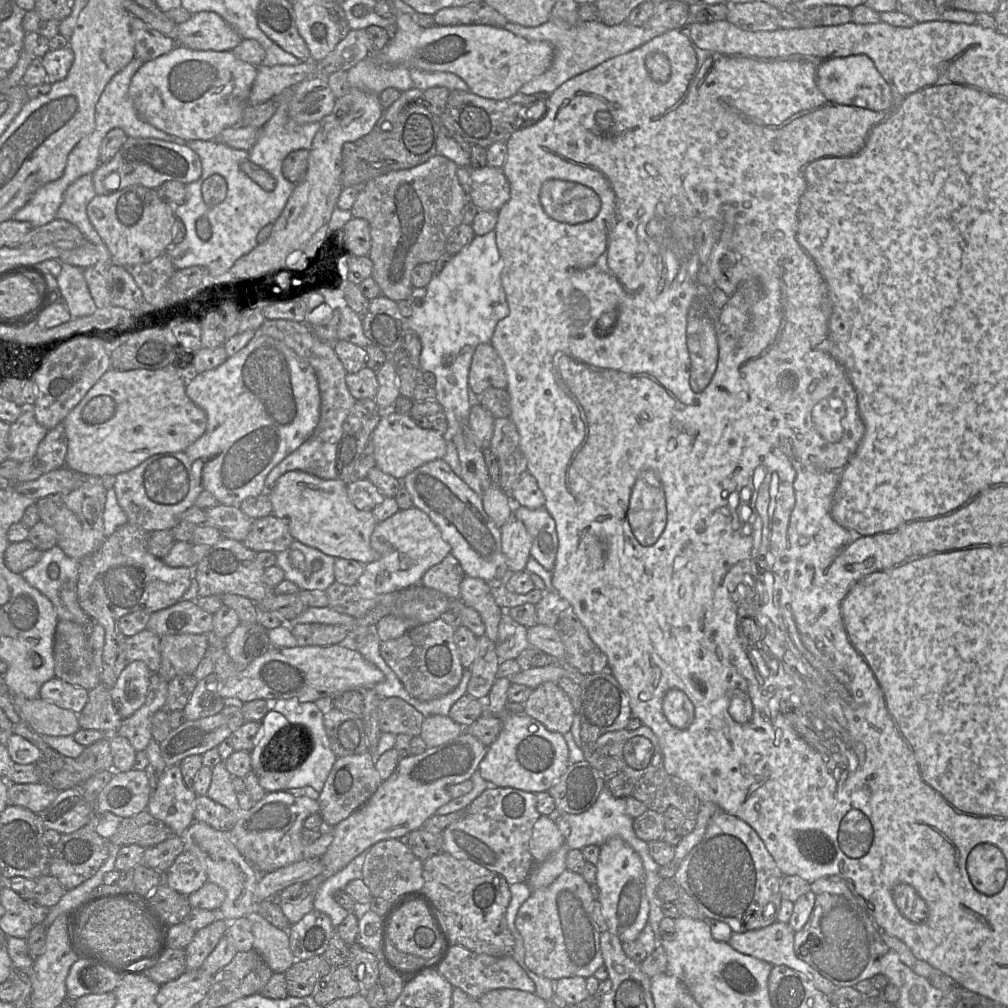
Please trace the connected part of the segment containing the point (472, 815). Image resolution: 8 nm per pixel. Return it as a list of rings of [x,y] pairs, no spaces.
[[[488,782],[488,788],[466,808],[465,814],[443,830],[442,851],[468,858],[481,866],[505,877],[509,885],[527,882],[534,867],[530,853],[533,827],[541,814],[537,810],[536,794],[511,787],[497,787]]]

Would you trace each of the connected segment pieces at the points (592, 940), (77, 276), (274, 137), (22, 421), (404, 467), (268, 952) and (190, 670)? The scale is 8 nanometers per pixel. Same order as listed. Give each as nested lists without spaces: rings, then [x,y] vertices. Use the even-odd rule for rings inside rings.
[[[566,869],[549,886],[532,891],[518,910],[515,924],[523,938],[525,964],[535,974],[557,981],[561,978],[580,976],[588,978],[604,964],[600,948],[600,932],[593,918],[593,896],[590,884],[582,874]]]
[[[62,264],[56,279],[65,300],[63,305],[68,309],[71,318],[90,316],[96,312],[97,307],[85,281],[83,269]]]
[[[285,89],[283,92],[281,92],[275,98],[278,101],[278,108],[276,109],[276,111],[273,114],[273,116],[264,125],[264,127],[262,129],[260,129],[260,136],[258,137],[257,142],[255,143],[255,145],[248,152],[249,153],[249,161],[251,161],[252,163],[260,166],[264,170],[266,170],[275,179],[276,184],[275,184],[275,188],[272,190],[272,192],[274,190],[276,190],[276,188],[278,187],[278,180],[279,180],[280,176],[287,183],[290,183],[290,184],[292,184],[294,186],[296,185],[296,184],[293,184],[292,182],[288,181],[284,177],[284,175],[282,173],[282,163],[283,163],[285,157],[289,153],[291,153],[292,151],[295,151],[295,150],[307,150],[307,151],[310,151],[310,149],[312,147],[313,139],[314,139],[317,131],[320,128],[320,123],[318,123],[318,122],[304,124],[304,125],[298,125],[295,122],[293,122],[292,120],[290,120],[289,115],[288,115],[288,111],[289,111],[289,103],[291,101],[292,97],[293,97],[293,89]]]
[[[24,407],[20,417],[10,425],[9,459],[21,463],[35,457],[47,431],[37,422],[32,407]]]
[[[381,411],[382,416],[372,432],[370,442],[374,448],[375,465],[382,472],[402,480],[417,467],[444,457],[447,442],[444,435],[418,426],[409,414]]]
[[[253,910],[247,916],[254,936],[253,949],[260,954],[274,973],[287,971],[295,962],[287,930],[274,926]]]
[[[178,634],[161,637],[161,666],[158,674],[168,683],[177,676],[194,675],[207,649],[207,634]]]

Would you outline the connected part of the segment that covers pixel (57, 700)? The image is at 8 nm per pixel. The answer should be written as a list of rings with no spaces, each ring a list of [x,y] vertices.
[[[53,677],[41,686],[39,697],[60,708],[79,714],[88,701],[88,691]]]

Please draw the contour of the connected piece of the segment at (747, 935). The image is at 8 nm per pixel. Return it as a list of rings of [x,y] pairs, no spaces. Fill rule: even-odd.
[[[776,921],[758,930],[733,932],[728,943],[742,954],[803,973],[818,990],[829,996],[837,987],[796,956],[794,933],[789,924]]]

